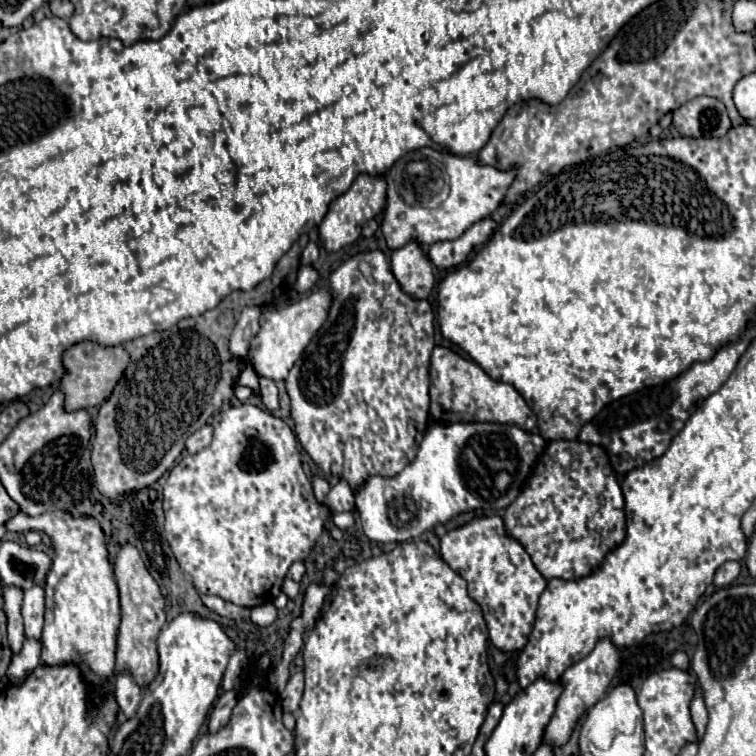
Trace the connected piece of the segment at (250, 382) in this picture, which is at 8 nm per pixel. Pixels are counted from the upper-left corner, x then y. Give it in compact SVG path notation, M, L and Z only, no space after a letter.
M244 366L244 368L242 368L242 372L240 372L240 376L238 376L238 384L244 384L244 386L252 388L256 396L260 394L260 388L258 388L258 376L256 376L256 372L254 372L252 366Z

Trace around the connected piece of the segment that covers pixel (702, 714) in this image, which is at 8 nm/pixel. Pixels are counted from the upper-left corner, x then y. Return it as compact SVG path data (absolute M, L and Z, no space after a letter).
M700 690L696 692L692 704L690 704L690 710L692 710L692 722L696 726L696 738L700 740L704 736L704 728L708 724L708 712L706 712L706 706L704 706L704 700L700 696Z

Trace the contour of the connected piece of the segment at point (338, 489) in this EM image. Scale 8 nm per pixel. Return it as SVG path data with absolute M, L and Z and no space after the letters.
M340 478L332 490L328 492L326 496L326 504L332 512L346 512L346 510L352 510L352 496L354 496L354 490L346 484L344 478Z

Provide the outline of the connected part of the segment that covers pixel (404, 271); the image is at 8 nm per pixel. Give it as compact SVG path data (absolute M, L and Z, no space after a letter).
M416 242L394 250L390 256L390 270L400 284L400 288L416 300L428 298L434 288L432 264Z

